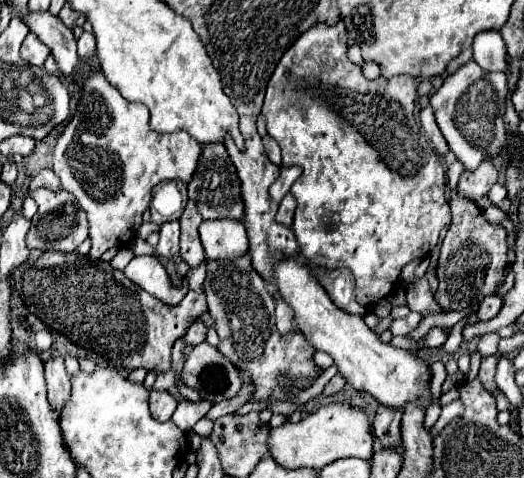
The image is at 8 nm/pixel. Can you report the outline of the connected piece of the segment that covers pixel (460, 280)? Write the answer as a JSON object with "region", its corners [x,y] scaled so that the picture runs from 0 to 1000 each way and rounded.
{"region":[[[872,395],[861,400],[861,450],[865,467],[842,508],[842,538],[834,554],[838,605],[830,621],[849,651],[880,651],[895,642],[910,617],[918,617],[918,605],[948,609],[960,592],[968,559],[968,487],[960,475],[929,475],[922,441],[906,425],[884,416]]]}

